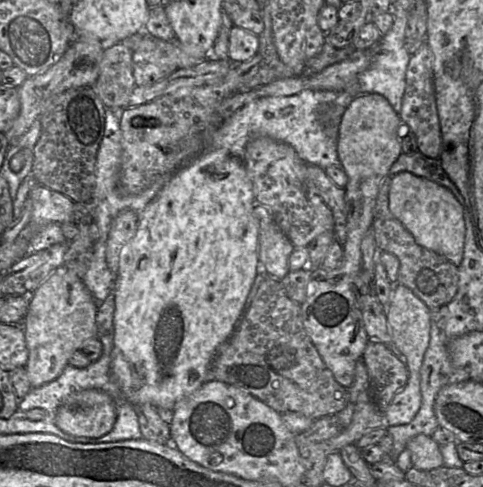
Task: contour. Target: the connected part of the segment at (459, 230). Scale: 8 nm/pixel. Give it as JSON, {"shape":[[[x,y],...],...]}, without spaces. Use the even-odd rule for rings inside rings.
{"shape":[[[400,172],[392,178],[389,193],[389,208],[392,214],[413,235],[415,241],[422,247],[436,252],[456,266],[460,266],[463,260],[466,225],[464,206],[457,200],[450,189],[427,178],[417,176],[411,172]]]}

